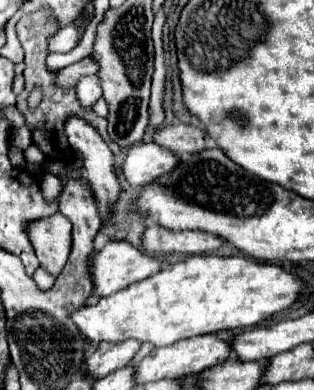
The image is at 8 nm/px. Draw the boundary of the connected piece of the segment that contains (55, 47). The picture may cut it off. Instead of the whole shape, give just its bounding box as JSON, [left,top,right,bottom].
[49,25,79,53]

